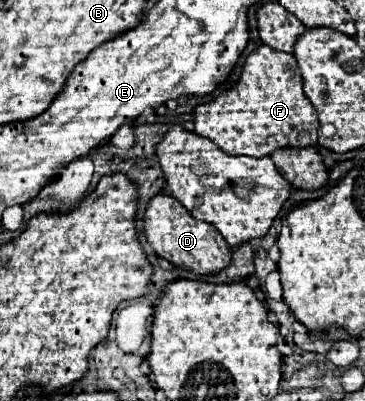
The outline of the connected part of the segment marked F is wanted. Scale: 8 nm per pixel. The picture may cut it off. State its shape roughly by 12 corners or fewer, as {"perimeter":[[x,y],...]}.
{"perimeter":[[266,44],[194,108],[226,154],[316,146],[292,54]]}

